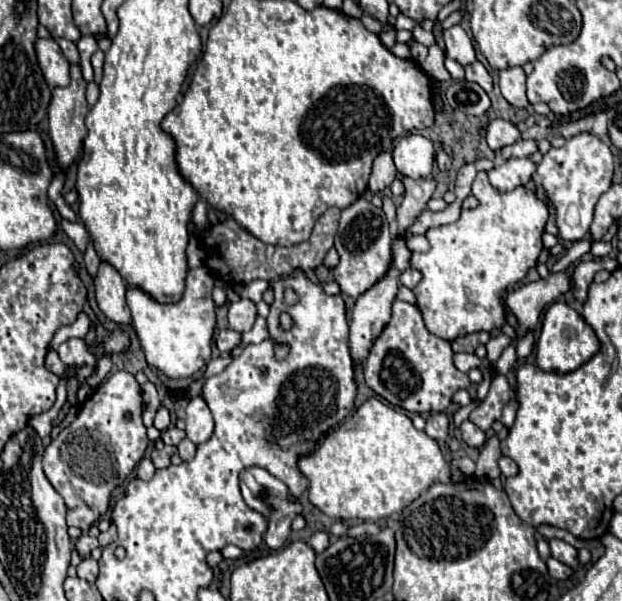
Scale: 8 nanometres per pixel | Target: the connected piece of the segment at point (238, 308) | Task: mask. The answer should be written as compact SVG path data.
M239 298L229 304L229 328L235 332L247 332L257 318L257 306L249 298Z

